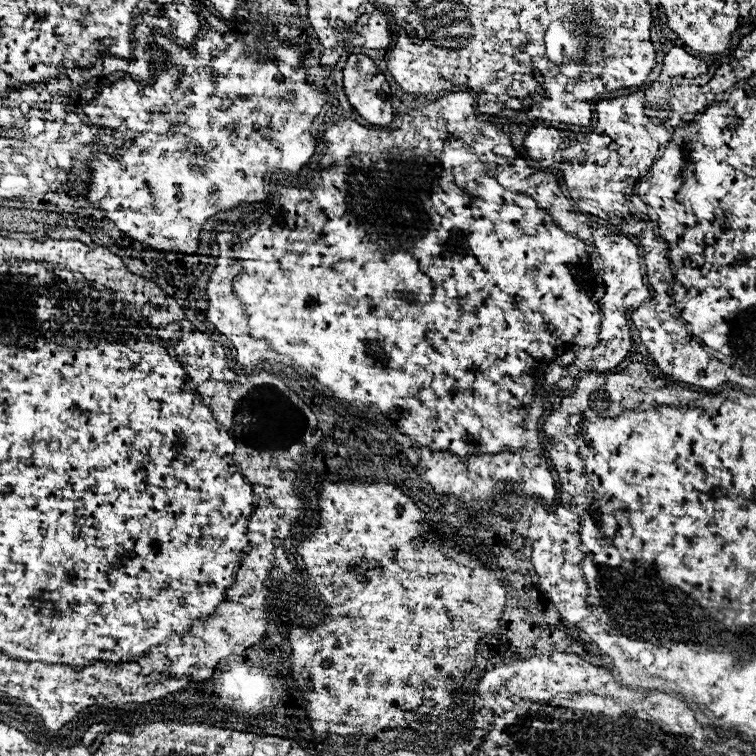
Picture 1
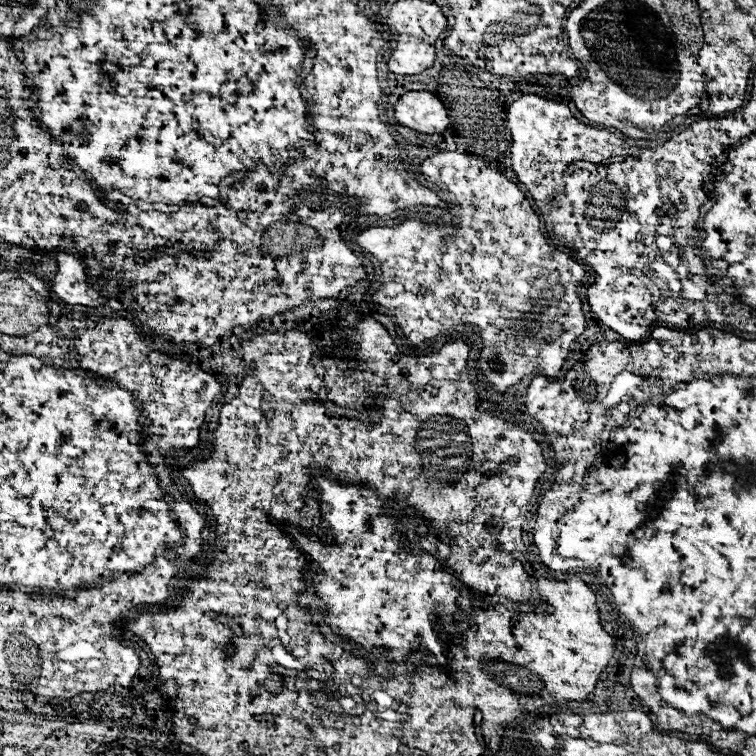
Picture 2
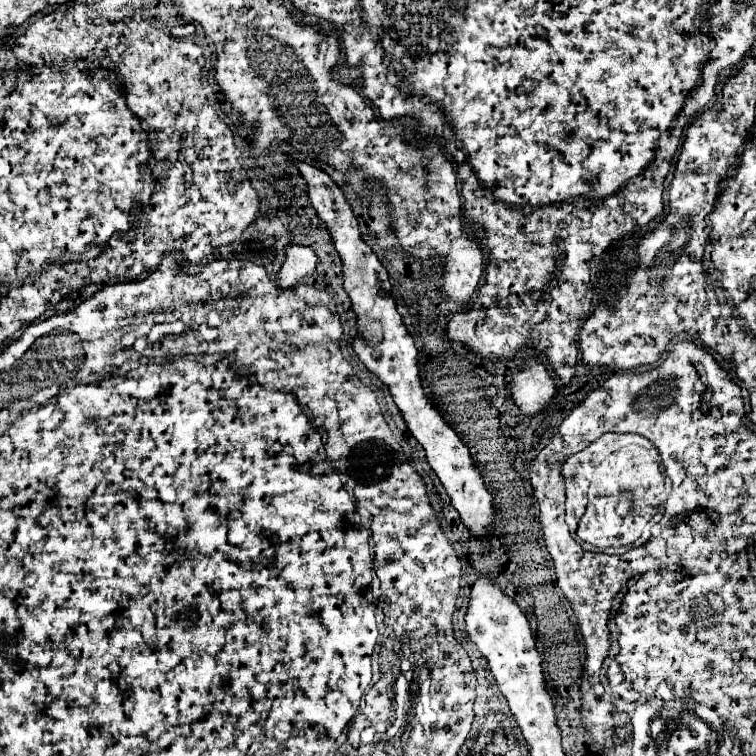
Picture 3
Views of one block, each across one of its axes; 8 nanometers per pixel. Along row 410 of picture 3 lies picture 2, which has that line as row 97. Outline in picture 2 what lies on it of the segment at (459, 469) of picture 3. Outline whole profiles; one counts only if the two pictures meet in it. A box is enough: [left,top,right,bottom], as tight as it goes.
[396,92,450,134]

